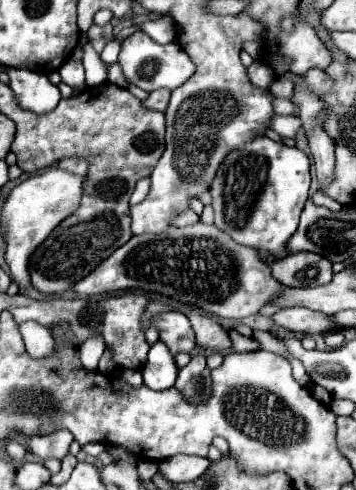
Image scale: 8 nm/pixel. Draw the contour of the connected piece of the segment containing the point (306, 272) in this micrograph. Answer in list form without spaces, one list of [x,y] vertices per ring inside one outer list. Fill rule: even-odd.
[[[313,252],[291,254],[271,264],[273,276],[289,288],[317,288],[333,278],[333,268],[327,258]]]

